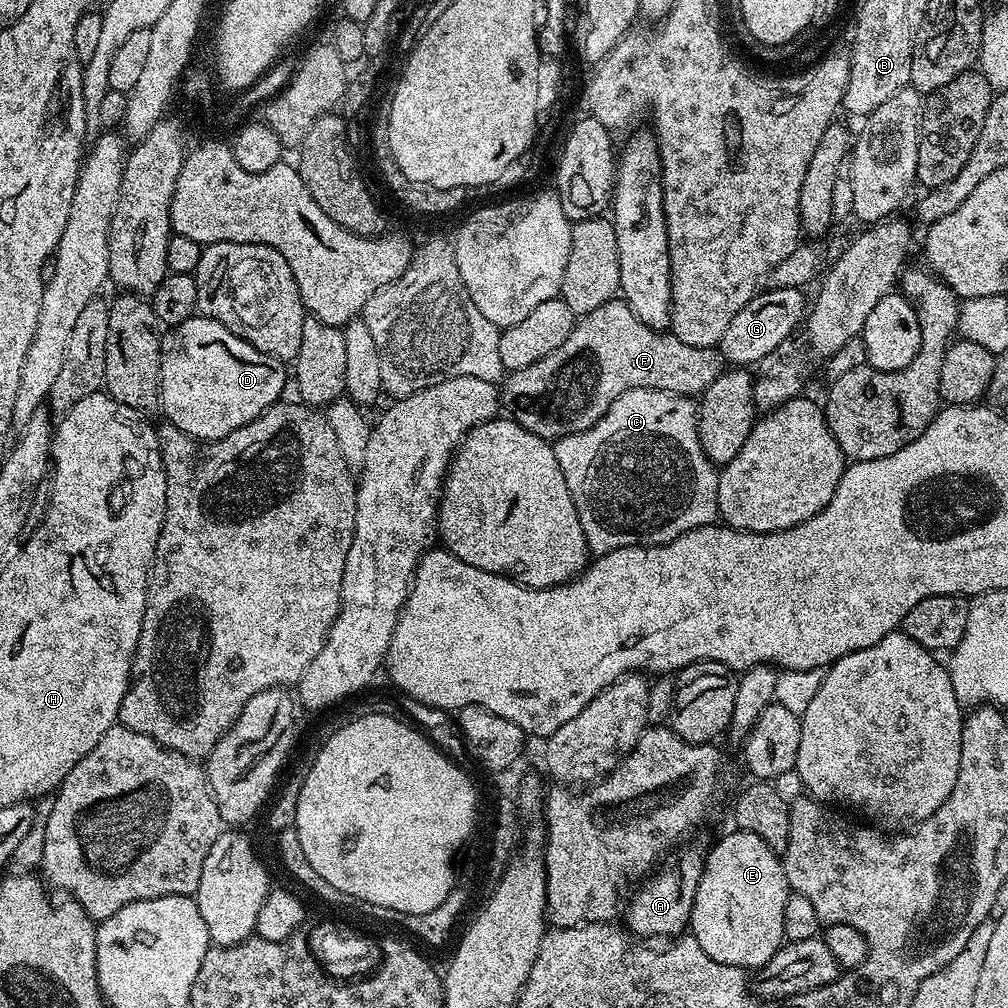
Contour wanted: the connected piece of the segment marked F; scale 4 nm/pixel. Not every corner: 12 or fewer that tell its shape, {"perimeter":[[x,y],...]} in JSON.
{"perimeter":[[623,302],[511,373],[511,419],[585,432],[632,388],[699,397],[715,347],[653,332]]}

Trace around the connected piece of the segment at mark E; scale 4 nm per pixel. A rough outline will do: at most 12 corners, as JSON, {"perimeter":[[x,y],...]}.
{"perimeter":[[732,830],[707,849],[690,935],[758,970],[785,943],[777,852]]}

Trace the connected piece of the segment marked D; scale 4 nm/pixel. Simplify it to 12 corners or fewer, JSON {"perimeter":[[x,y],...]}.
{"perimeter":[[209,316],[165,335],[167,423],[220,440],[281,399],[281,361]]}

